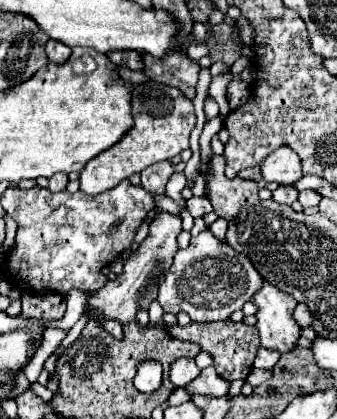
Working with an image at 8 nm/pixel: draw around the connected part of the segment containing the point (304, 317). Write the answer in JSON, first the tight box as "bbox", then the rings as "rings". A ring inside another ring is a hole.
{"bbox":[294,303,312,327],"rings":[[[298,303],[296,311],[294,311],[294,319],[296,319],[296,323],[298,323],[300,327],[310,327],[310,323],[312,323],[312,317],[310,317],[310,313],[308,313],[308,307],[306,307],[304,303]]]}

